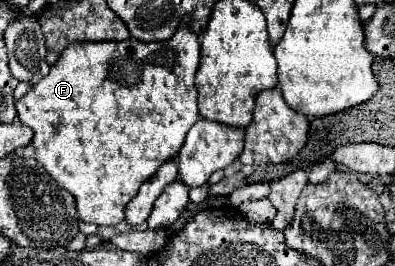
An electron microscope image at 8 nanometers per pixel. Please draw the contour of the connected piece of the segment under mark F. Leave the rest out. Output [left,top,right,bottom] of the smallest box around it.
[17,16,201,226]

